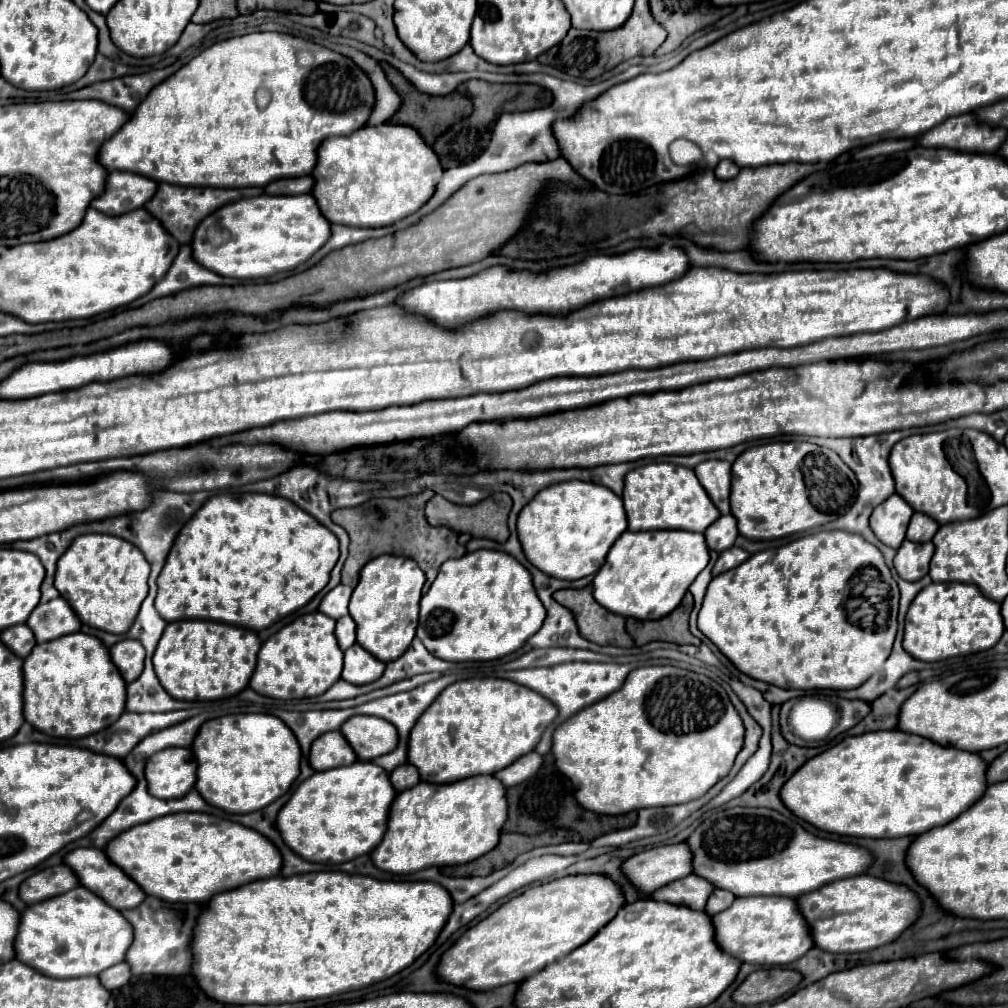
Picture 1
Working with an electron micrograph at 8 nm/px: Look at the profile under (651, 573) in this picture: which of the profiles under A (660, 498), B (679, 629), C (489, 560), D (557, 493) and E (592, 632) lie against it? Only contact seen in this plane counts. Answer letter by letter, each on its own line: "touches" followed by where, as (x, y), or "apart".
A: touches (653, 530)
B: touches (653, 617)
C: apart
D: touches (608, 551)
E: touches (603, 605)

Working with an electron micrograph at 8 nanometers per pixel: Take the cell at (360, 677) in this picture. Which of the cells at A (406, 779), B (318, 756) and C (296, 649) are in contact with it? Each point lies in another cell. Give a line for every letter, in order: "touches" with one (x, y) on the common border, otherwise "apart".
A: apart
B: apart
C: touches (343, 665)

